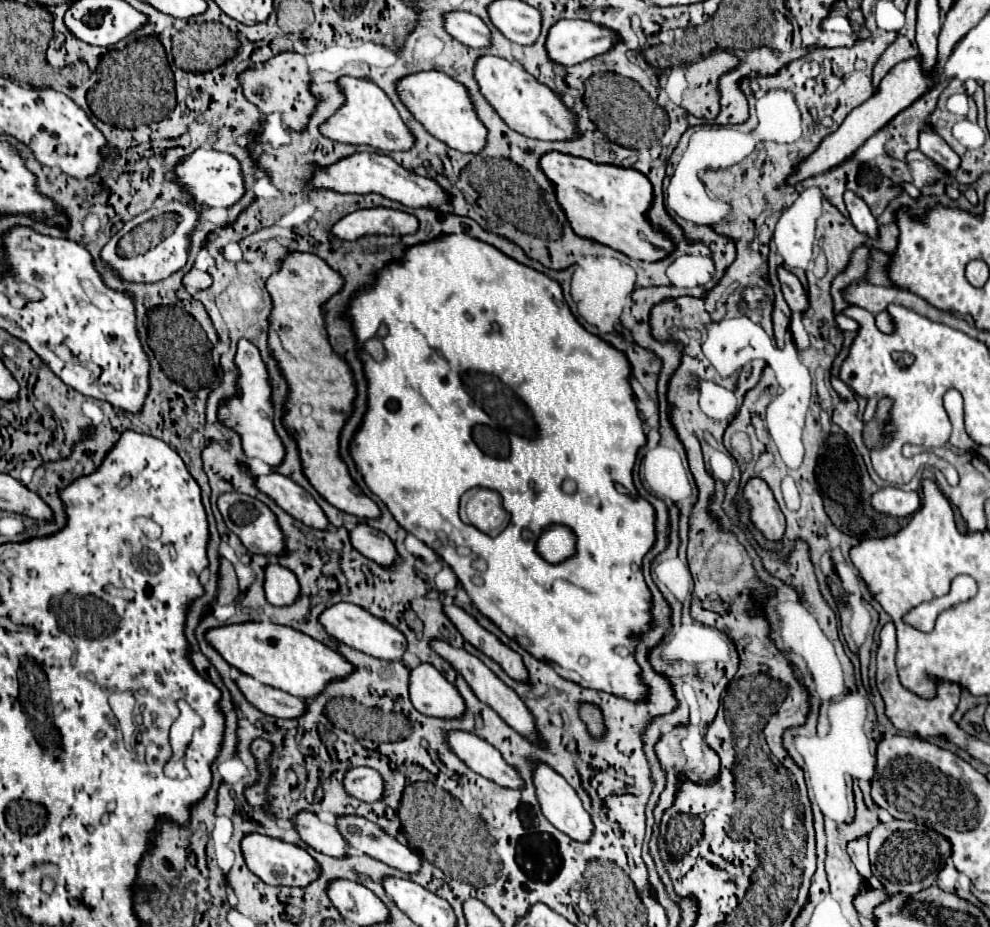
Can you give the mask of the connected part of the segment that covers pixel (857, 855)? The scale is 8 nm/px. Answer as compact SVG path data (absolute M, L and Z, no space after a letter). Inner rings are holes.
M855 839L855 841L849 841L847 843L847 851L849 851L849 857L851 861L855 863L857 869L865 869L865 877L871 875L869 871L869 857L867 857L867 839Z

